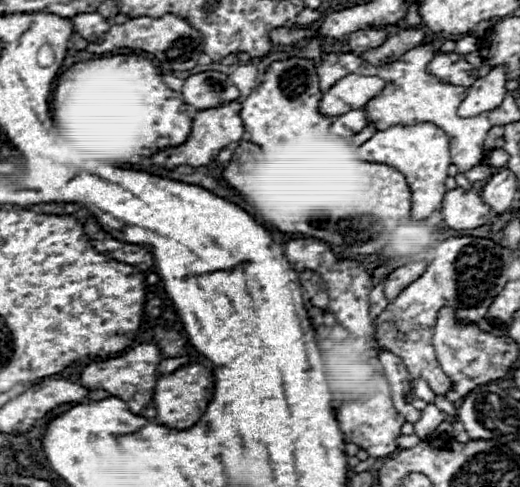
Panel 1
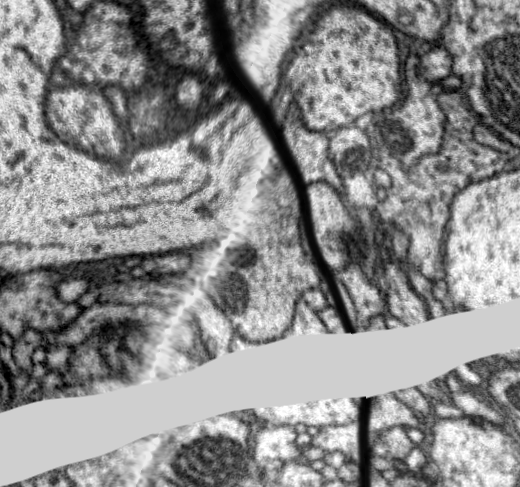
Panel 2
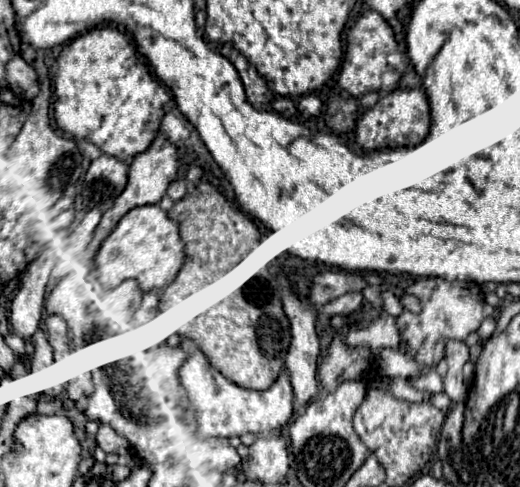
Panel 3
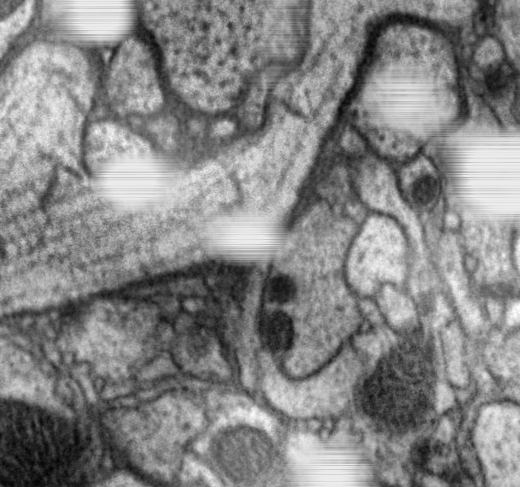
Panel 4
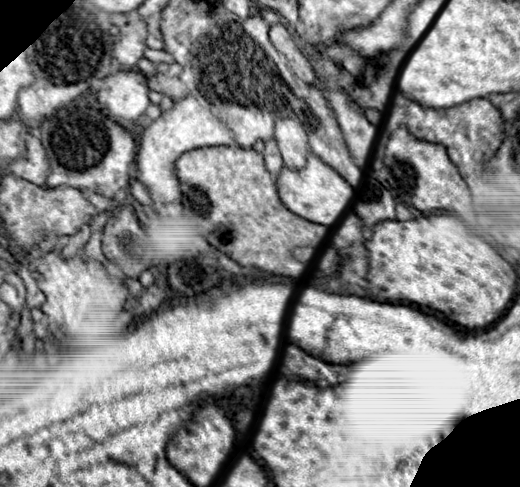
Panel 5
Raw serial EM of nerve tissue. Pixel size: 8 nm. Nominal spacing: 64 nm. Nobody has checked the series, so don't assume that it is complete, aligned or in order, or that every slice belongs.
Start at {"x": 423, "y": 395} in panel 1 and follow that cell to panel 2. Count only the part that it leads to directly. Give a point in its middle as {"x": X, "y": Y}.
{"x": 57, "y": 358}

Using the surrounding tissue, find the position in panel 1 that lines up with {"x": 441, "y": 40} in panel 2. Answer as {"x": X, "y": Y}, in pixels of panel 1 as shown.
{"x": 59, "y": 23}

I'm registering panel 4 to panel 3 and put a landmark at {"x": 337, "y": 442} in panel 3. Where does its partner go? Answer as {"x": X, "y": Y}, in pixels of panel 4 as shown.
{"x": 222, "y": 435}

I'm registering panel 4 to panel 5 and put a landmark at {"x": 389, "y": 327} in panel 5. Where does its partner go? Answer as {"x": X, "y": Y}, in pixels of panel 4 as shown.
{"x": 331, "y": 79}

